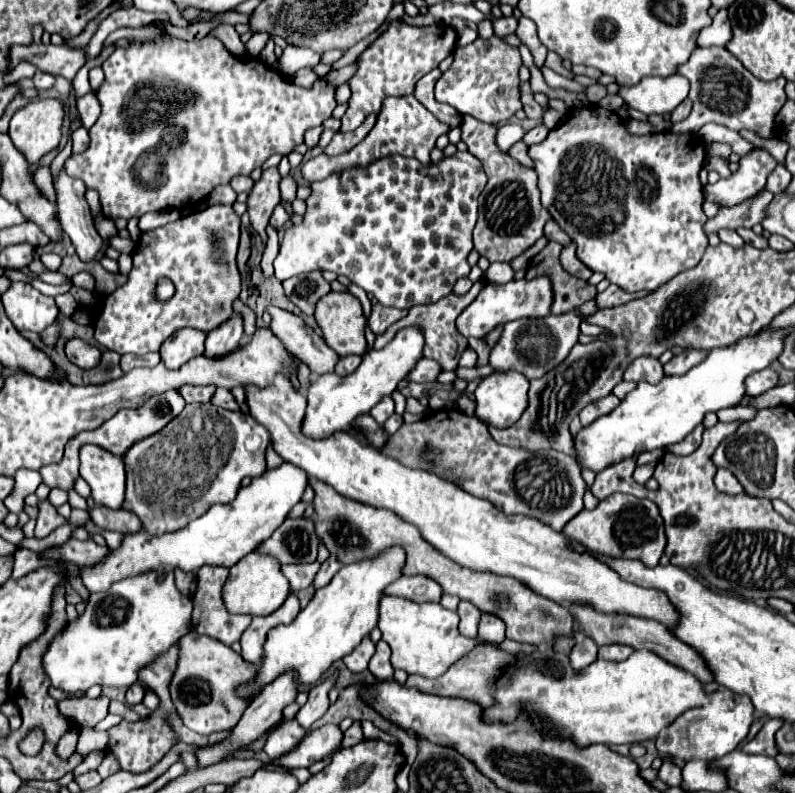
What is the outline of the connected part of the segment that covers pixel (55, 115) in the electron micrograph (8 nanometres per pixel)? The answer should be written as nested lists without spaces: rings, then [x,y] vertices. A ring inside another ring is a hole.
[[[42,98],[20,108],[10,120],[10,138],[14,146],[26,156],[30,164],[36,164],[44,154],[54,150],[62,138],[64,122],[64,102],[62,98]]]

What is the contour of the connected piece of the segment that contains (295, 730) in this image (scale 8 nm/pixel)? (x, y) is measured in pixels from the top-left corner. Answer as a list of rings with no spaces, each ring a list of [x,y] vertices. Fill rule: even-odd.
[[[282,720],[276,726],[276,730],[272,730],[272,734],[268,734],[264,752],[268,754],[270,760],[276,760],[276,758],[288,754],[290,750],[294,750],[304,736],[306,736],[306,730],[296,720]]]

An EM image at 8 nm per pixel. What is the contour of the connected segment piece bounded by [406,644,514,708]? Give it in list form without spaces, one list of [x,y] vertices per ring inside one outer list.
[[[484,644],[484,646],[476,646],[464,658],[454,662],[444,672],[444,676],[440,676],[436,680],[426,680],[422,676],[408,676],[406,684],[408,684],[408,688],[418,688],[418,690],[424,690],[426,694],[436,694],[436,696],[444,696],[444,698],[464,698],[464,700],[476,702],[478,706],[486,708],[486,706],[492,706],[492,682],[496,680],[500,670],[506,664],[510,664],[512,660],[514,660],[512,654],[502,652],[502,650],[494,648],[492,644]]]

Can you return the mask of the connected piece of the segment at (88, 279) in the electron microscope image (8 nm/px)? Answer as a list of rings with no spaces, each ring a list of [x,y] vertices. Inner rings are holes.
[[[87,271],[80,272],[72,277],[72,282],[77,287],[82,287],[85,290],[91,290],[95,287],[94,277]]]

